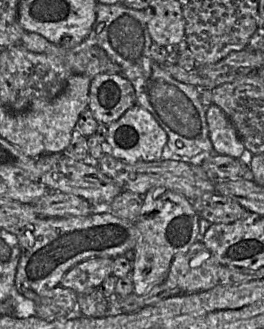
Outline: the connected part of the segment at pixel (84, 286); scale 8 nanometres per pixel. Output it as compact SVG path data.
M90 258L69 269L60 286L82 293L98 289L106 277L112 274L114 258Z

